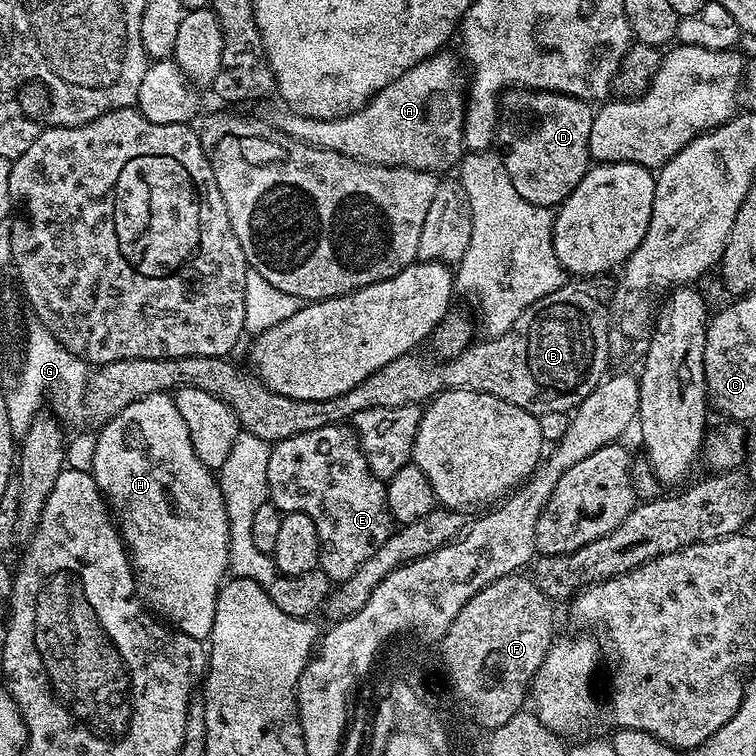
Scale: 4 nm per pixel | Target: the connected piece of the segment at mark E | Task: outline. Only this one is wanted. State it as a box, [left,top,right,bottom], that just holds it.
[266,423,394,582]

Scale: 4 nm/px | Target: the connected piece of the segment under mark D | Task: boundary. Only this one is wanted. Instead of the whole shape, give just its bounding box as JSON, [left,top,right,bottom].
[498,86,594,209]

